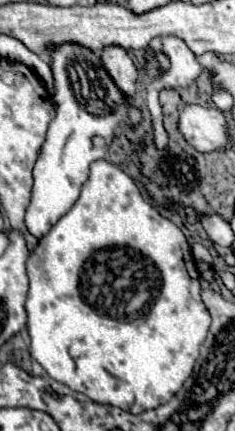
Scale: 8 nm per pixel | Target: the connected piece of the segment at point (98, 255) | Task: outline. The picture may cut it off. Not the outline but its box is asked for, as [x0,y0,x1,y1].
[25,159,211,415]

